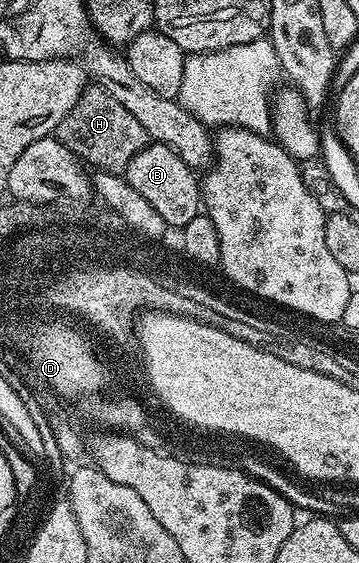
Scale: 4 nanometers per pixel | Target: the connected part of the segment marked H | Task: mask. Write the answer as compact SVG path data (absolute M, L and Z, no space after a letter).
M96 85L86 86L84 93L75 101L71 113L59 121L56 139L70 150L82 164L98 171L124 172L126 165L151 142L139 121L111 93Z

